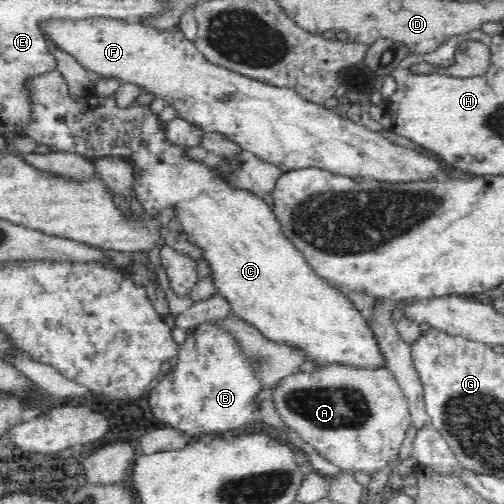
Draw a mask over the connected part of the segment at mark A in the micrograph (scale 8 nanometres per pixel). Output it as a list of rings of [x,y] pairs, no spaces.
[[[330,362],[316,366],[312,372],[296,372],[286,376],[272,394],[276,411],[286,426],[317,452],[338,466],[340,472],[365,471],[369,475],[397,464],[398,453],[405,434],[411,426],[407,398],[398,385],[395,375],[386,366],[350,366],[346,362]]]

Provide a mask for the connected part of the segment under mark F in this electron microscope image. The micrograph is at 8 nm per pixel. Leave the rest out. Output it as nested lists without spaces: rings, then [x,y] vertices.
[[[97,18],[96,20],[84,20],[84,21],[62,21],[52,20],[42,22],[41,29],[46,36],[46,40],[52,47],[61,48],[68,54],[71,54],[78,62],[79,68],[86,70],[94,77],[103,77],[117,79],[120,83],[133,83],[139,85],[143,92],[151,93],[155,95],[155,98],[163,99],[166,105],[172,105],[178,110],[182,118],[186,118],[198,125],[202,125],[208,131],[218,132],[223,134],[228,140],[240,145],[243,150],[253,152],[256,156],[259,156],[262,160],[275,164],[283,173],[290,170],[298,170],[302,167],[318,167],[324,170],[333,171],[334,174],[344,174],[352,177],[364,177],[364,178],[376,178],[384,180],[386,182],[410,182],[410,178],[426,178],[428,174],[442,173],[446,168],[442,166],[437,158],[430,156],[429,154],[420,153],[419,151],[396,145],[382,134],[374,132],[367,127],[363,126],[361,122],[354,122],[348,118],[344,118],[342,115],[337,114],[334,110],[328,110],[324,105],[320,105],[316,102],[312,102],[309,99],[305,99],[298,91],[288,88],[286,86],[274,86],[272,83],[266,83],[259,81],[257,78],[250,78],[244,74],[240,74],[238,71],[228,70],[224,66],[218,66],[197,49],[197,46],[190,42],[186,36],[179,30],[158,30],[157,27],[144,25],[142,22],[127,23],[124,21],[116,21],[114,19]]]

